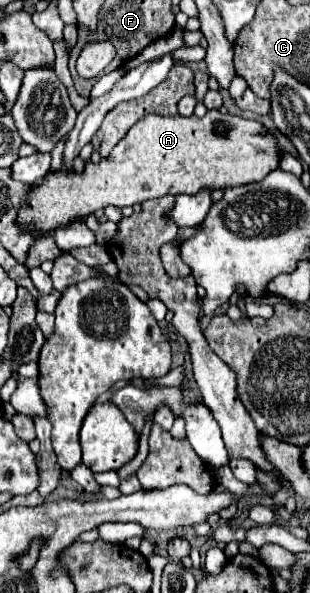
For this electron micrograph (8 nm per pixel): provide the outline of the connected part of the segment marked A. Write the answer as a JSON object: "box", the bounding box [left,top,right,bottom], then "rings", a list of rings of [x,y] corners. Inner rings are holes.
{"box":[16,110,278,238],"rings":[[[220,110],[206,112],[204,118],[146,116],[128,130],[108,158],[96,164],[88,160],[82,174],[62,170],[46,174],[24,198],[16,224],[20,230],[30,232],[32,238],[40,238],[106,206],[126,208],[164,194],[196,194],[202,186],[222,190],[262,180],[278,168],[278,158],[276,138],[256,120],[244,120]]]}

